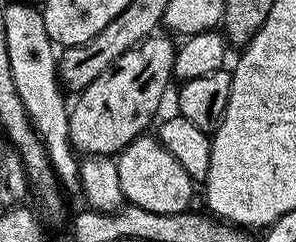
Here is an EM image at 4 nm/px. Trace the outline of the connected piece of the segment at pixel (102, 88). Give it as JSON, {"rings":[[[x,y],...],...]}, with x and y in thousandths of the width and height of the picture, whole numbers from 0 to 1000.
{"rings":[[[520,145],[473,169],[443,211],[402,227],[321,343],[307,343],[291,368],[270,372],[260,421],[243,421],[233,455],[233,570],[247,612],[264,636],[287,649],[382,649],[429,612],[449,579],[480,562],[503,512],[520,512],[517,479],[530,467],[530,446],[544,434],[544,413],[557,401],[557,364],[571,335],[588,331],[584,314],[584,223],[591,215],[591,169],[581,149]]]}

